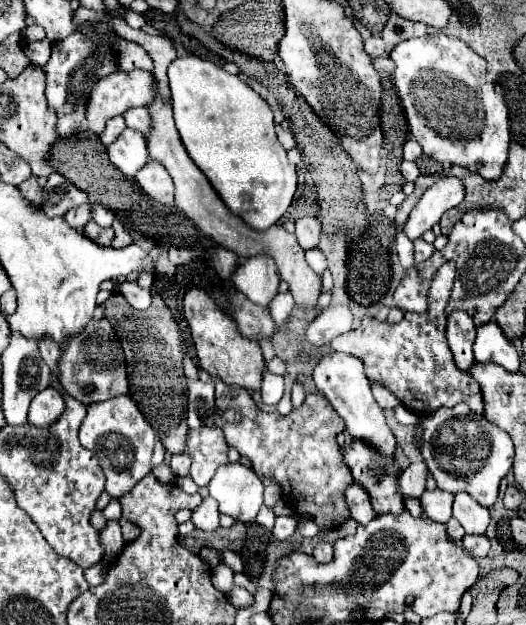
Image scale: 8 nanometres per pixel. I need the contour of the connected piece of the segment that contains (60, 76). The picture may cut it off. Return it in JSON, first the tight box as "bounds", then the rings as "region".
{"bounds":[44,29,116,137],"region":[[[80,29],[72,35],[68,35],[60,43],[52,43],[52,57],[44,65],[46,71],[46,101],[58,115],[58,133],[60,137],[70,137],[78,131],[78,127],[84,123],[84,109],[90,97],[90,91],[94,83],[116,71],[114,53],[110,49],[102,49],[98,45],[92,45],[90,39],[84,39]]]}

